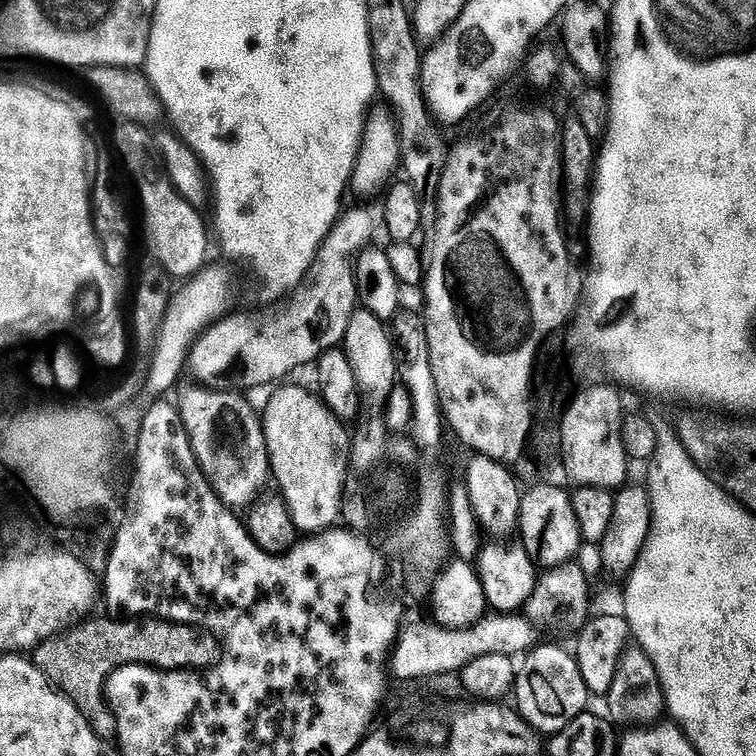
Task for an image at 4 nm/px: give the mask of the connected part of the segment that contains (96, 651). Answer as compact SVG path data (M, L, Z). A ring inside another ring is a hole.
M126 618L92 619L40 641L34 649L34 662L52 687L78 706L89 726L105 742L116 735L116 713L108 705L105 688L112 672L119 667L142 664L163 670L208 670L220 663L219 639L191 624L171 623L164 618L144 620L141 624L136 620L122 620Z

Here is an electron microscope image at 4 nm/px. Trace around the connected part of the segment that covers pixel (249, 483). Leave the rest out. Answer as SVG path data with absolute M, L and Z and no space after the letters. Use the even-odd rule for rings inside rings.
M188 388L180 396L179 423L183 424L192 443L192 455L222 503L232 510L241 510L257 503L260 491L270 484L272 464L268 460L268 443L261 417L236 392L211 392L208 388Z

